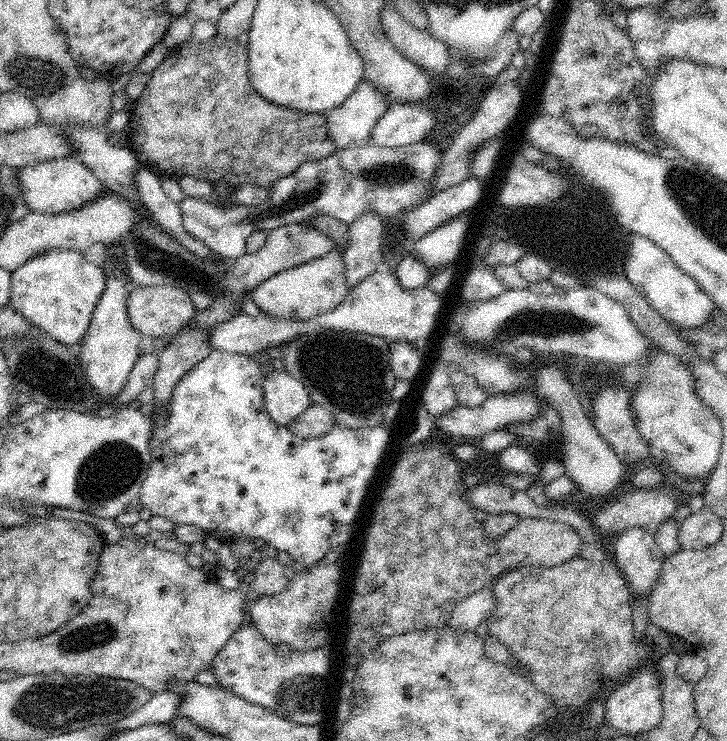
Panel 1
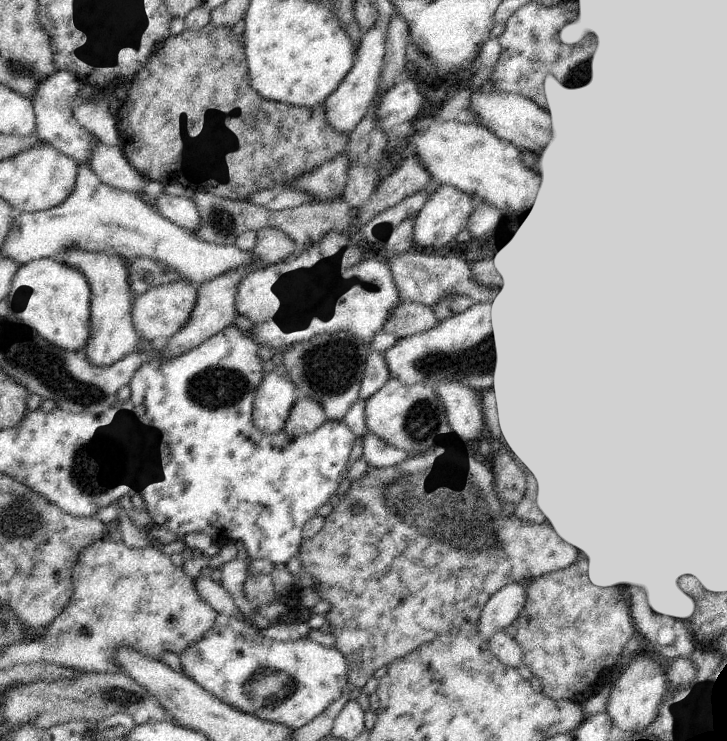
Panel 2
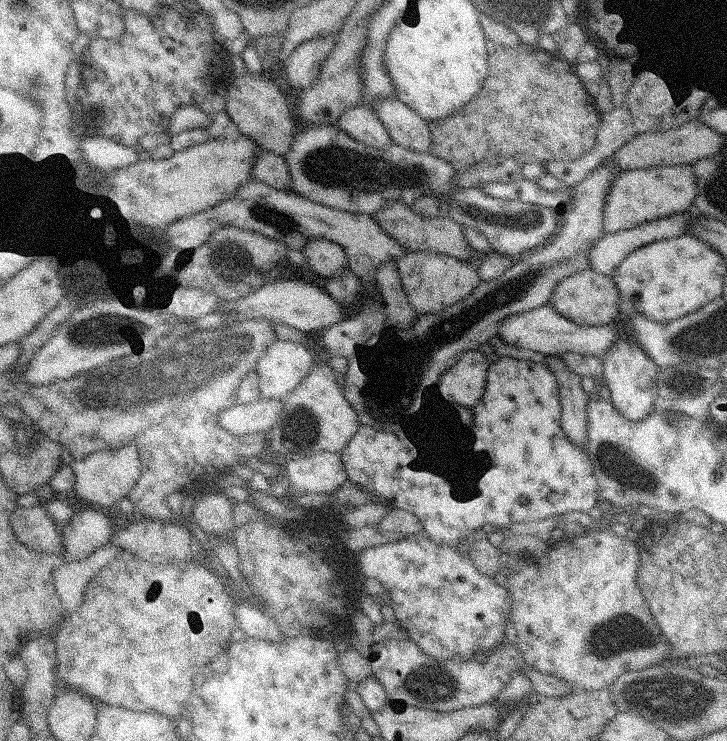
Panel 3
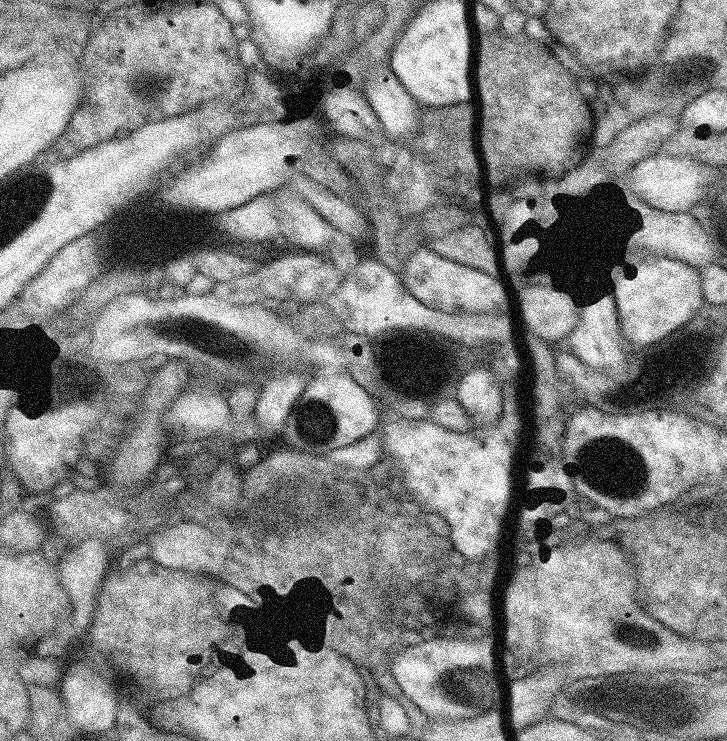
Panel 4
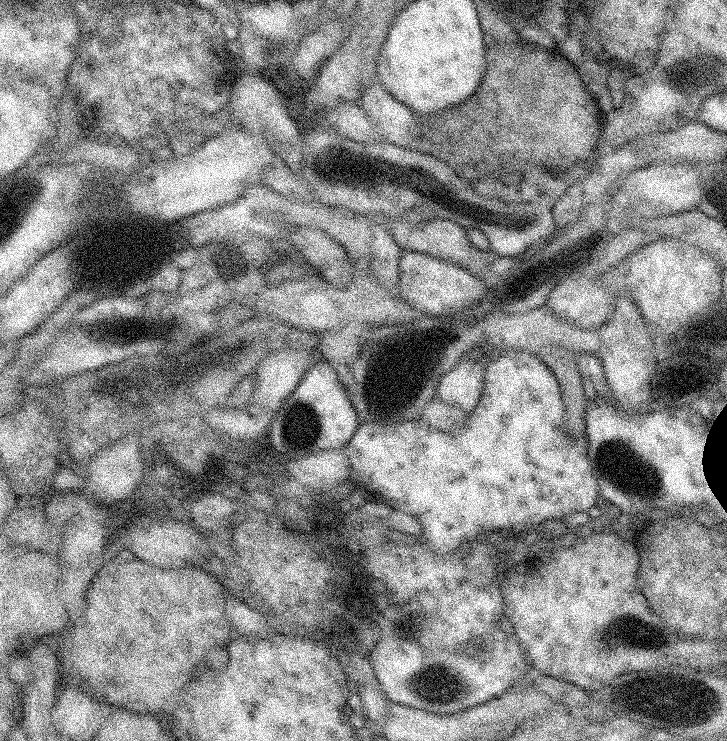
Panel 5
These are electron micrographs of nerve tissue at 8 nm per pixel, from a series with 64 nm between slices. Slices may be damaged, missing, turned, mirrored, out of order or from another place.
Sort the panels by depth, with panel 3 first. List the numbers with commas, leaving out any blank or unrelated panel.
3, 5, 1, 4, 2

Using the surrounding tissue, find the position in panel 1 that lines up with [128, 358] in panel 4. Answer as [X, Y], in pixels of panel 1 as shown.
[588, 353]

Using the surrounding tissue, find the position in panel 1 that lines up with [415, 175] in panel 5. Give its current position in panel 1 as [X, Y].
[322, 178]

